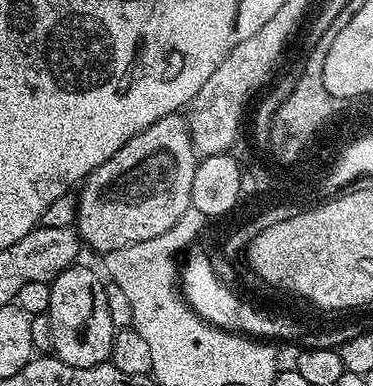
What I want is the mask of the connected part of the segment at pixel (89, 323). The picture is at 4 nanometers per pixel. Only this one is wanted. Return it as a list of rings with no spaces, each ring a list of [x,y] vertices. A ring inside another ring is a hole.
[[[79,267],[67,268],[50,282],[51,297],[45,314],[52,322],[51,347],[54,355],[69,362],[69,366],[92,368],[110,357],[117,329],[113,326],[113,318],[109,318],[104,277],[99,277],[91,268]]]

